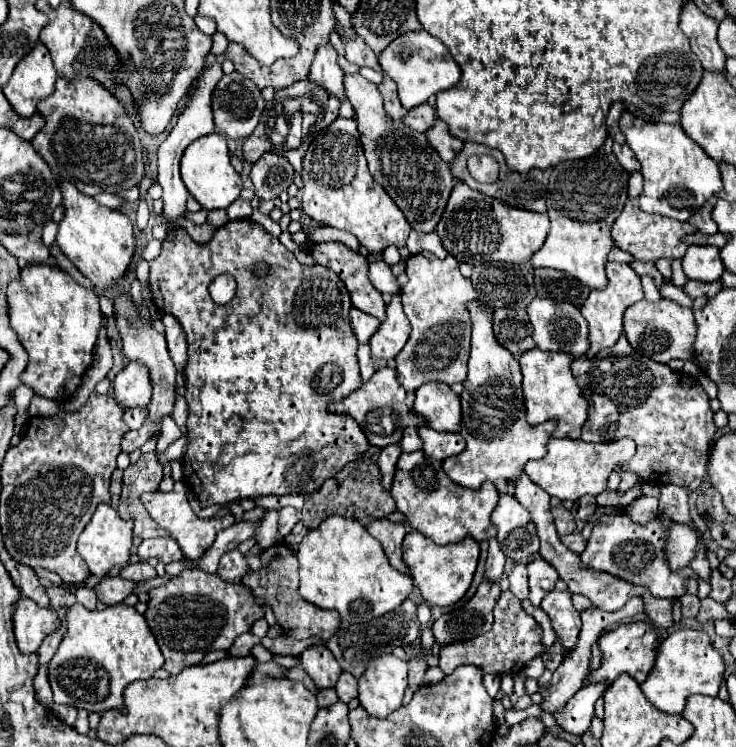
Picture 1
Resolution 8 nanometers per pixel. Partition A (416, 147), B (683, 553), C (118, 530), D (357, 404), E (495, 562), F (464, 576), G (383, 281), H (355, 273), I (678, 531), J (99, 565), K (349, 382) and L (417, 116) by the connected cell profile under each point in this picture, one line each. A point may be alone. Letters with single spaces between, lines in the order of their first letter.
A
B I
C J
D
E
F
G
H
K
L

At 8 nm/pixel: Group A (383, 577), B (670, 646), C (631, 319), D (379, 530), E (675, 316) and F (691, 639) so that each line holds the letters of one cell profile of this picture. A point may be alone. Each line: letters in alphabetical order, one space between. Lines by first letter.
A
B F
C E
D

